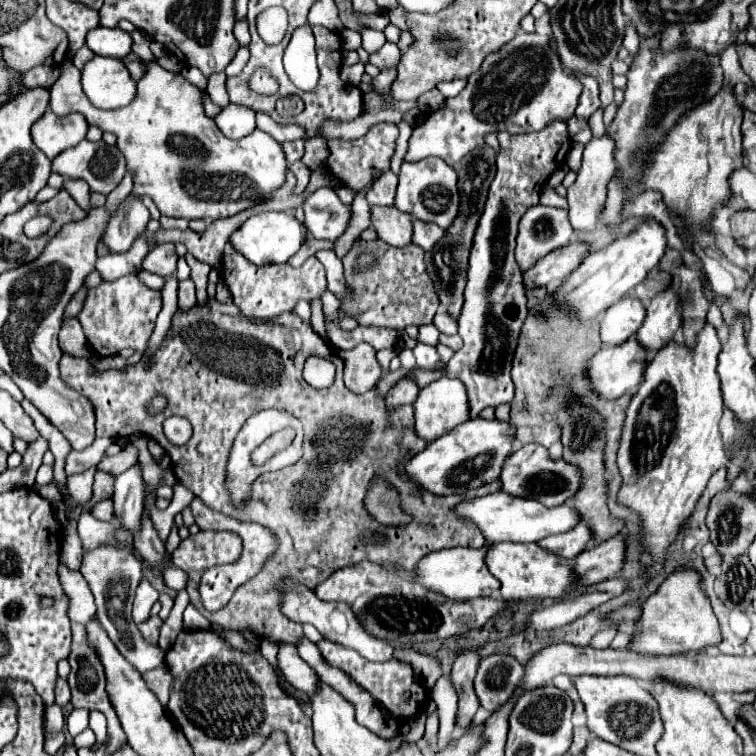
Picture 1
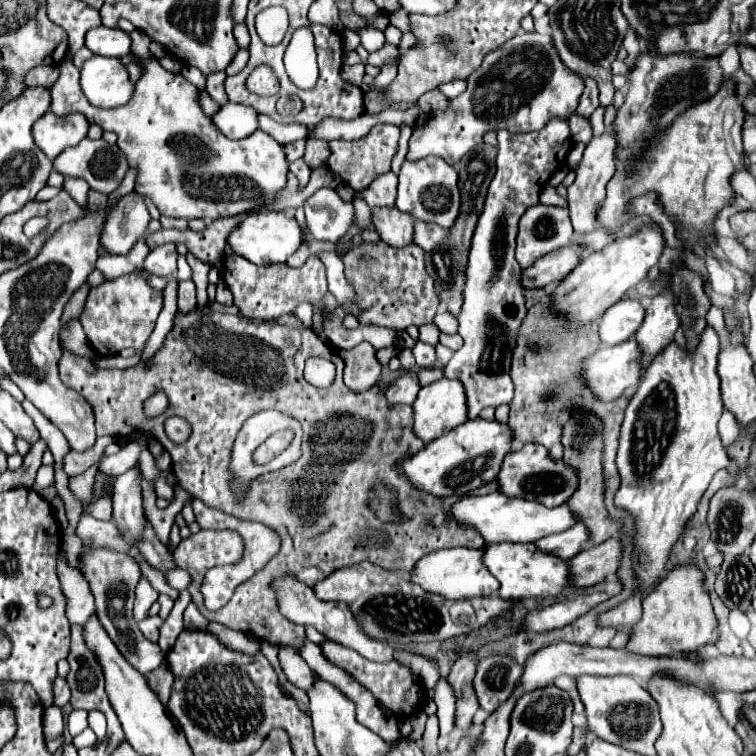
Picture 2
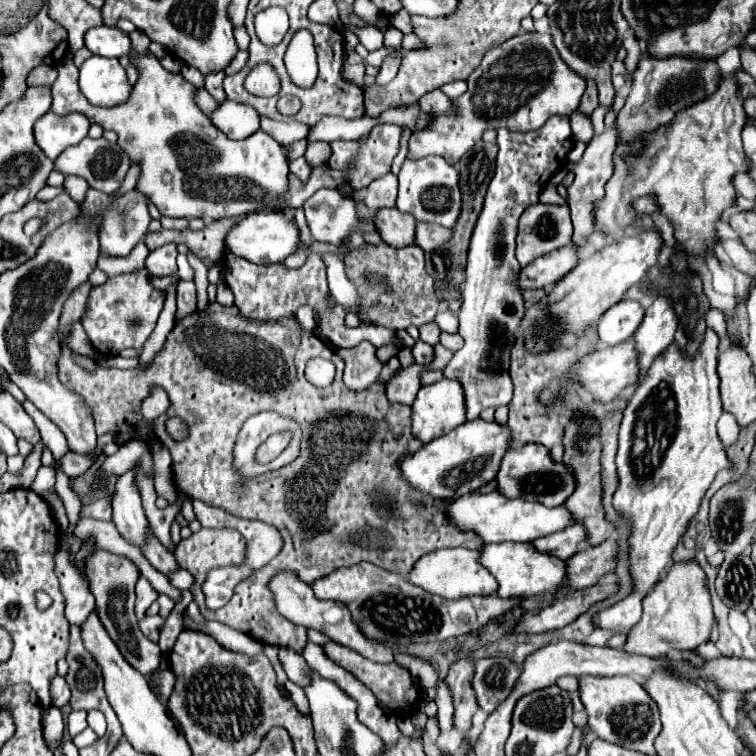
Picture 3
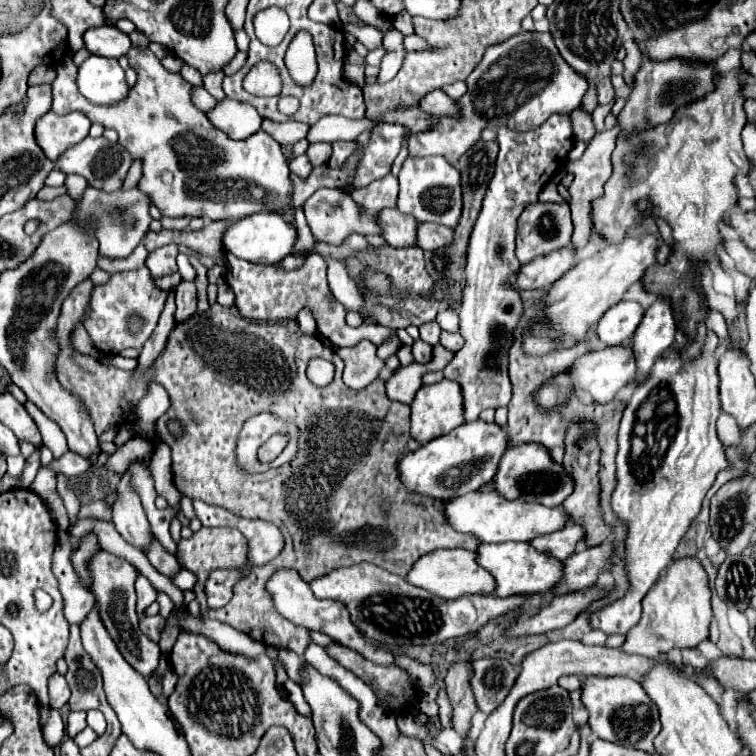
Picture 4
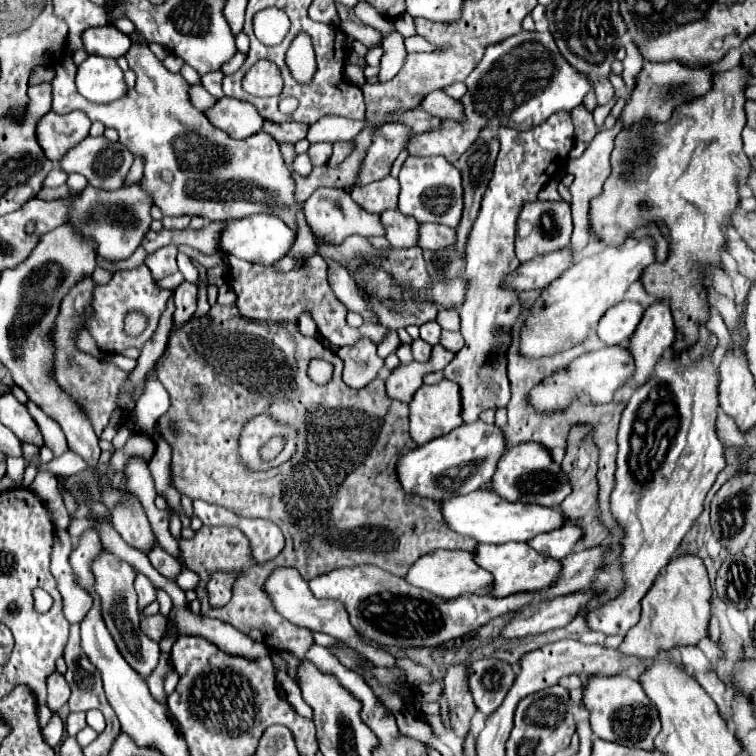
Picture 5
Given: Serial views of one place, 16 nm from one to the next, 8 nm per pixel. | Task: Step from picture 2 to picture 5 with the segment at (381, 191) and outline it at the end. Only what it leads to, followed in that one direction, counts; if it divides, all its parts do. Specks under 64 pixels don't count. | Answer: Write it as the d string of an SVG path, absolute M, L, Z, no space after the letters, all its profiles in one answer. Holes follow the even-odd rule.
M392 176L378 180L378 182L372 182L372 184L366 184L366 186L354 184L350 188L352 200L358 202L364 210L368 210L372 214L380 214L388 208L394 210L398 194L400 194L400 184Z

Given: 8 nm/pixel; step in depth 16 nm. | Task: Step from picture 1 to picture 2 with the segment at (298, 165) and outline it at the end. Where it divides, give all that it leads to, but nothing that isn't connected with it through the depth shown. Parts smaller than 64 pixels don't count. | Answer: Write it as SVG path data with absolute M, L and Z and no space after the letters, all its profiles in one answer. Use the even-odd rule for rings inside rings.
M298 158L298 160L294 160L292 164L290 164L290 170L298 176L298 180L300 180L300 186L304 186L306 182L308 182L308 176L310 176L310 166L304 162L304 158Z

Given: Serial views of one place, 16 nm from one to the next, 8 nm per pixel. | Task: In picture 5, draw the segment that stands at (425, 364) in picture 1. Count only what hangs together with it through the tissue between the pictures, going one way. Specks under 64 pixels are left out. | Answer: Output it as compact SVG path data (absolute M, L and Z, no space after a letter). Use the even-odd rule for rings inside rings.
M422 338L412 340L412 354L414 354L414 360L426 362L428 356L430 356L430 350L432 350L432 346L430 346L428 342L424 342Z

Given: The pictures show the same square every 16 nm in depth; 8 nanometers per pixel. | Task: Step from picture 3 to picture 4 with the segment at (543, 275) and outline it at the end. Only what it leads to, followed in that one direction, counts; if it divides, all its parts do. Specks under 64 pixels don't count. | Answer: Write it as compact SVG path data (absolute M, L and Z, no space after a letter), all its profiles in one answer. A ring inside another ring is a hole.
M560 248L556 252L544 254L534 258L528 264L522 264L518 272L514 272L512 286L516 290L534 290L534 288L548 288L552 280L558 280L574 264L572 248Z

